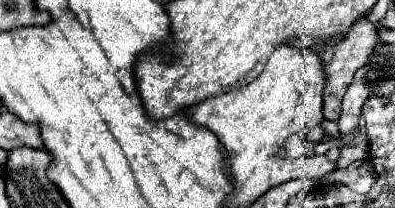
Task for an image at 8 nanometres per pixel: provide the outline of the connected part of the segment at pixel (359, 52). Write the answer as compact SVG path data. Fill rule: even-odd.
M361 17L357 23L351 25L351 29L347 31L347 37L335 45L329 45L323 53L323 65L325 65L325 75L327 75L327 87L325 87L325 93L323 93L323 117L325 119L331 119L331 121L337 121L339 119L339 105L341 105L341 99L347 91L347 85L353 81L353 75L357 69L361 69L367 61L369 61L369 55L373 53L377 45L377 29L375 25L371 25L367 21L367 17Z

